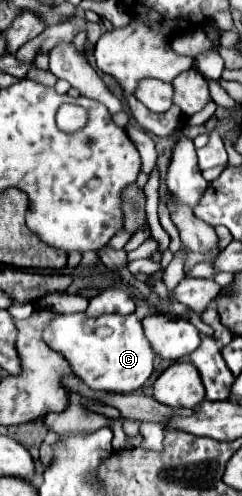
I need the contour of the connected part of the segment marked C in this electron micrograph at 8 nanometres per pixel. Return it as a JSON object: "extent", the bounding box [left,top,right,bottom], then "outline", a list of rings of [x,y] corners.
{"extent":[44,313,154,393],"outline":[[[84,313],[60,315],[50,321],[44,329],[44,339],[48,345],[62,353],[74,373],[96,391],[112,391],[112,393],[132,393],[140,389],[146,379],[152,375],[154,353],[144,337],[144,329],[140,319],[132,315],[102,315],[102,317],[86,317]]]}

